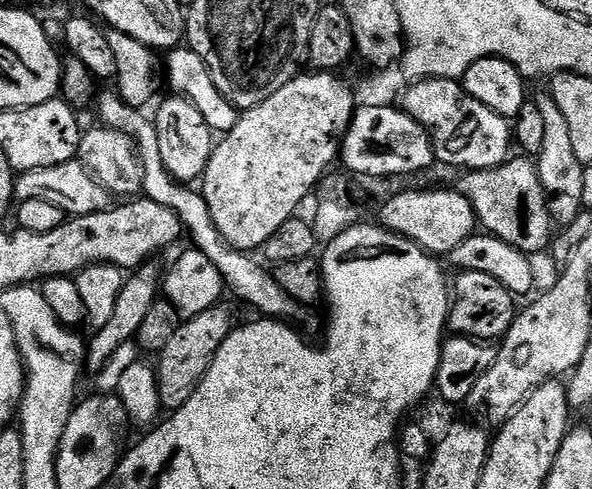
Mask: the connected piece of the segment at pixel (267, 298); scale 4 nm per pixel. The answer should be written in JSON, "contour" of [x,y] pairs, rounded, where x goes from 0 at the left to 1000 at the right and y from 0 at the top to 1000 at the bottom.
{"contour":[[[186,188],[162,202],[160,227],[172,241],[176,256],[186,266],[199,266],[208,270],[218,282],[225,284],[238,319],[238,342],[245,346],[242,360],[242,397],[243,403],[262,409],[262,417],[275,417],[275,425],[289,425],[289,434],[296,434],[296,442],[306,454],[311,476],[319,479],[324,509],[343,515],[343,524],[350,524],[350,532],[356,532],[356,540],[363,540],[363,548],[370,548],[370,564],[377,564],[382,595],[390,603],[395,601],[407,618],[416,618],[427,634],[436,634],[441,650],[458,650],[463,654],[480,654],[488,663],[503,663],[515,650],[517,636],[492,605],[485,605],[485,597],[478,597],[478,589],[471,589],[466,566],[439,534],[432,536],[432,526],[422,524],[412,511],[400,511],[380,493],[378,483],[370,474],[370,466],[363,466],[363,450],[356,450],[356,425],[350,425],[350,409],[346,399],[326,384],[314,384],[311,378],[294,372],[292,362],[282,352],[282,344],[275,335],[275,319],[269,319],[269,278],[265,276],[264,256],[257,247],[252,249],[243,241],[240,227],[230,217],[216,217],[206,202],[203,192]]]}

